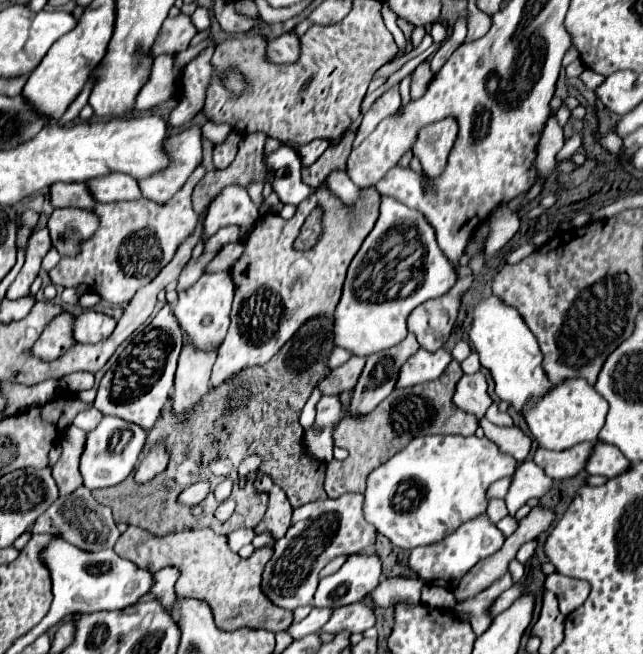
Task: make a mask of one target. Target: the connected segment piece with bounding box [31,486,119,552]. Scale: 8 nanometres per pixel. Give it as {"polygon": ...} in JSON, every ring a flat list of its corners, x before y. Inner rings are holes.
{"polygon":[[85,486,77,488,73,494,65,498,59,496,57,502,45,514,41,514,41,518,37,518,31,532,33,534,35,532,59,532,61,538,65,538,73,546,79,546,85,552,97,552,99,548,101,550,113,548,119,538,119,530,113,522,111,510,107,506,101,506]]}

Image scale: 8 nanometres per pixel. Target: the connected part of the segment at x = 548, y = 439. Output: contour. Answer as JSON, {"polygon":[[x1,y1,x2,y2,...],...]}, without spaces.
{"polygon":[[573,378,563,384,555,384,555,388,543,400,539,400,535,406,529,406,525,420,541,448,561,452,581,442,597,442,599,430,603,428,605,422,605,414,607,414,605,398,601,398,595,392,595,388,589,386,585,380]]}

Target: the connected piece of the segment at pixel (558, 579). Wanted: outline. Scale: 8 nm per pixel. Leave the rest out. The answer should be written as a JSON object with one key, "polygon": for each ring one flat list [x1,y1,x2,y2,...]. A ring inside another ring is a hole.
{"polygon":[[559,572,547,576,545,588,557,596,559,610,565,616,571,614,575,608,579,608,589,596,589,584,585,580,567,578,567,576,559,574]]}

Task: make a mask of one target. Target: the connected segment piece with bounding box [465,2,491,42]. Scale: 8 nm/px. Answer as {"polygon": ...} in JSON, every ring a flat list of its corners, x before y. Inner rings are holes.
{"polygon":[[469,2,469,12,473,12,473,22,467,24,467,38,465,42,473,42,477,38,481,38,489,28,491,28,491,18,487,14,483,14,481,10,477,10,475,2]]}

